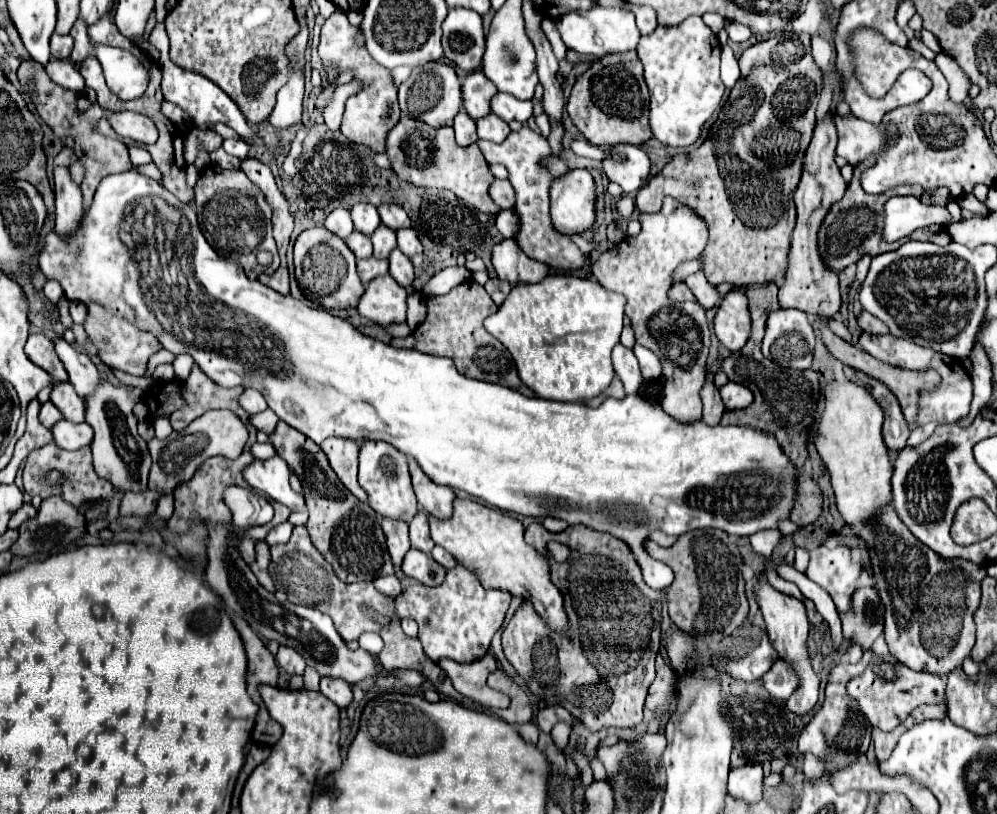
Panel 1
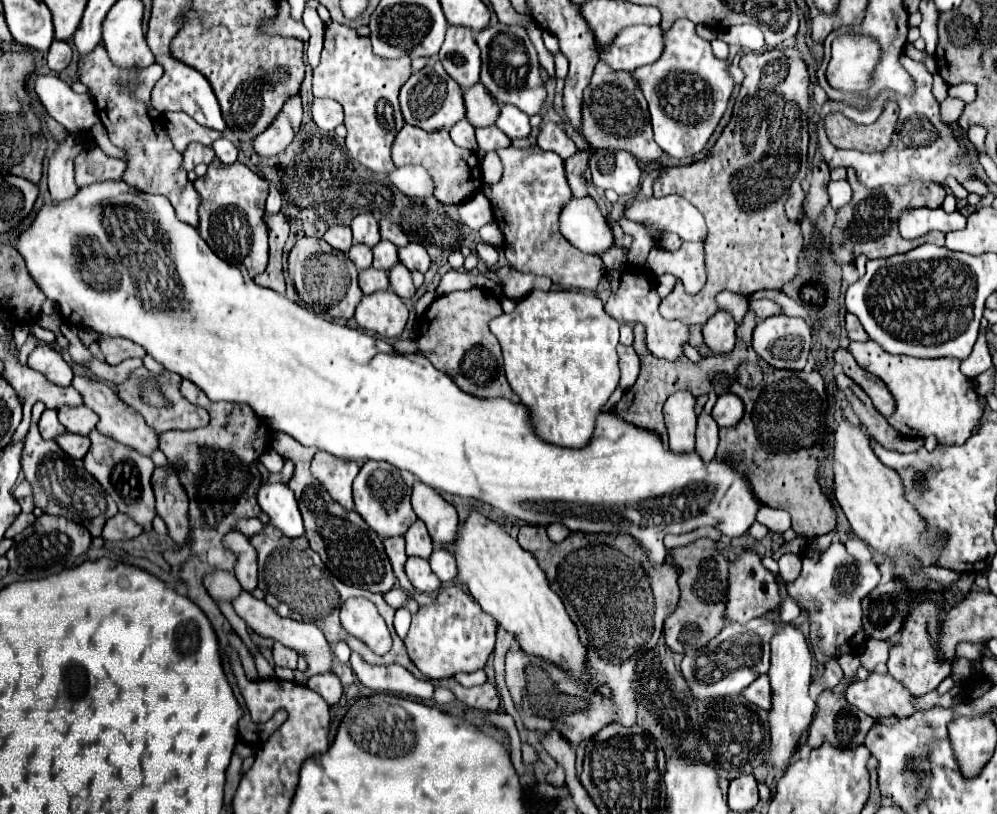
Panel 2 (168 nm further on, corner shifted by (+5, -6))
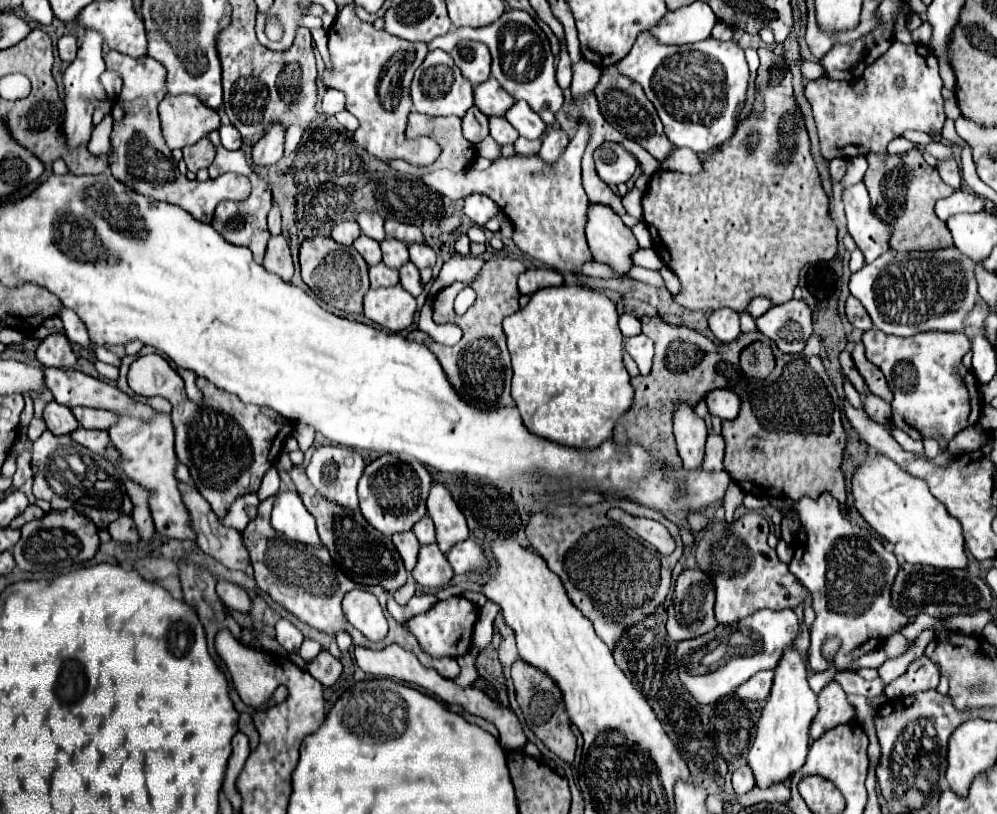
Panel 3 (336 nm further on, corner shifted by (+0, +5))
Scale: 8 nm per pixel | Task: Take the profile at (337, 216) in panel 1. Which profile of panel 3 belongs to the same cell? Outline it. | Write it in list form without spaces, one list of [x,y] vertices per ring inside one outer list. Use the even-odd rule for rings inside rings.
[[[342,221],[332,229],[332,239],[342,245],[352,245],[358,237],[360,237],[360,227],[356,221]]]

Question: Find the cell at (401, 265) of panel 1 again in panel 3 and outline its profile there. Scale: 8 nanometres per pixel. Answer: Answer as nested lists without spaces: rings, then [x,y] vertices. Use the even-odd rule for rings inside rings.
[[[410,261],[400,267],[400,285],[406,291],[410,291],[414,297],[418,297],[422,293],[422,289],[424,289],[424,283],[420,279],[420,271]]]

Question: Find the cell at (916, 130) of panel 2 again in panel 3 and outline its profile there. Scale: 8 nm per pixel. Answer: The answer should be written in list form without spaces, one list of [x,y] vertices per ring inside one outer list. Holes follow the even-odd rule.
[[[894,41],[892,47],[878,57],[872,65],[864,71],[866,87],[862,93],[856,93],[848,81],[830,81],[826,77],[820,77],[816,81],[808,81],[806,85],[806,97],[814,109],[814,121],[818,127],[820,137],[820,149],[822,157],[826,161],[832,161],[836,157],[856,157],[856,155],[888,155],[888,143],[894,137],[902,137],[906,131],[924,131],[930,135],[940,135],[944,127],[944,100],[941,95],[943,81],[939,75],[939,66],[932,51],[928,51],[924,45],[904,45],[900,41]],[[902,75],[904,77],[904,89],[894,87],[894,79]]]

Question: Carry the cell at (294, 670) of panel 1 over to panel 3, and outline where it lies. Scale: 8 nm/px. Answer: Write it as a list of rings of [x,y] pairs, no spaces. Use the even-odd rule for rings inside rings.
[[[280,619],[276,623],[276,641],[288,651],[288,653],[296,653],[300,649],[304,636],[300,633],[300,629],[296,625],[292,625],[286,619]]]

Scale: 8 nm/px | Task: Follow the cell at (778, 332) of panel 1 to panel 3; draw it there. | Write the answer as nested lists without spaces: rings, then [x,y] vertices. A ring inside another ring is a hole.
[[[794,299],[770,307],[756,319],[756,325],[782,353],[802,353],[814,331],[810,307],[804,301]]]

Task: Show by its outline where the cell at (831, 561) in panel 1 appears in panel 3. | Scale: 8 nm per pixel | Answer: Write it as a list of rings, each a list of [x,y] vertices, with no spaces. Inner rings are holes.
[[[822,493],[816,501],[802,497],[798,505],[788,501],[790,507],[798,509],[802,521],[802,533],[794,541],[794,559],[790,573],[810,589],[814,597],[816,619],[810,627],[812,643],[808,653],[808,665],[814,673],[824,671],[828,661],[822,657],[822,641],[838,637],[842,641],[832,663],[836,667],[848,667],[860,655],[878,647],[896,629],[908,623],[902,613],[890,605],[890,585],[896,577],[898,563],[878,535],[868,535],[860,527],[854,527],[840,515],[838,501],[828,493]]]

